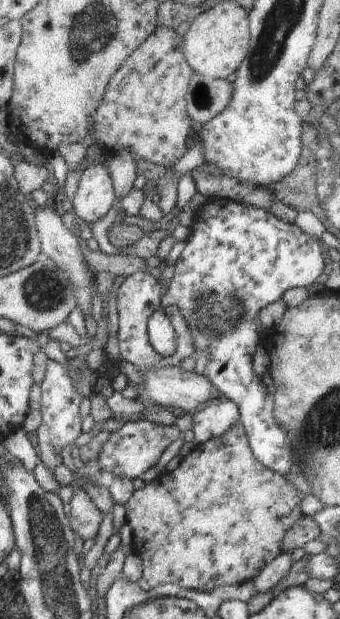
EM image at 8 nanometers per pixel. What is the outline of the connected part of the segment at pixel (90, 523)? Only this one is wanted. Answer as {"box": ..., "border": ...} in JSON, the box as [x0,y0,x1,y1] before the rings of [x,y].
{"box":[70,488,103,545],"border":[[[75,488],[70,500],[70,525],[83,541],[89,545],[97,535],[103,513],[95,506],[86,491]]]}

